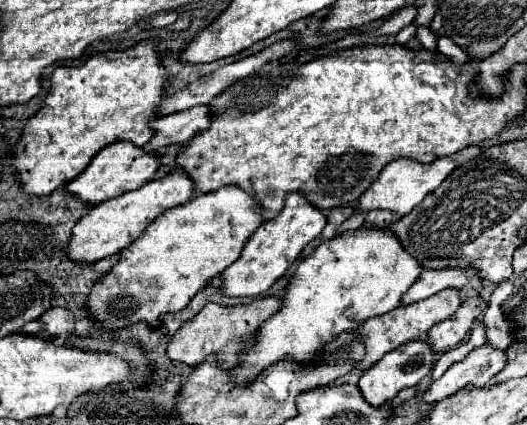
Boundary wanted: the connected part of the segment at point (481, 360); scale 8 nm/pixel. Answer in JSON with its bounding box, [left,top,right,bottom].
[423,343,507,403]

